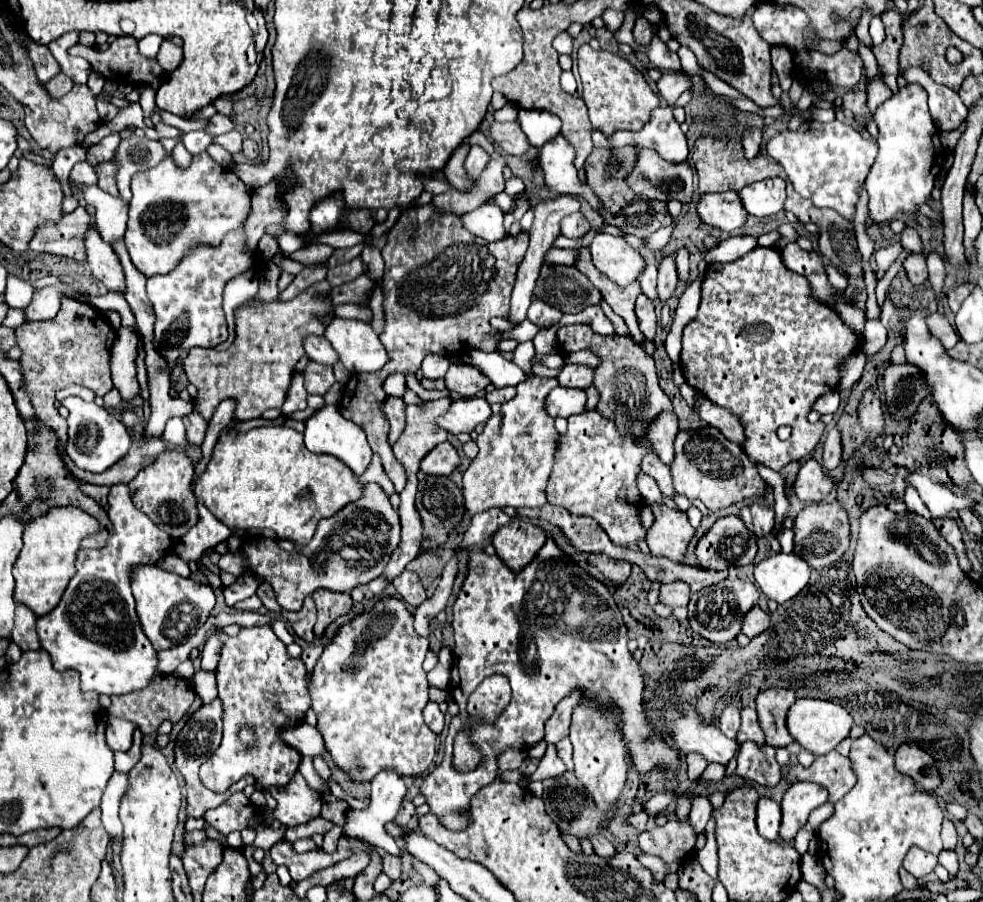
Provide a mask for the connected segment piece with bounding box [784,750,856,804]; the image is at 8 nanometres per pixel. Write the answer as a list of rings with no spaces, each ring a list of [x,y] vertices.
[[[836,750],[816,758],[810,768],[804,768],[802,764],[788,766],[784,778],[788,780],[788,784],[816,782],[824,786],[828,790],[830,804],[836,804],[840,798],[844,798],[856,782],[850,768],[850,758],[840,756]]]

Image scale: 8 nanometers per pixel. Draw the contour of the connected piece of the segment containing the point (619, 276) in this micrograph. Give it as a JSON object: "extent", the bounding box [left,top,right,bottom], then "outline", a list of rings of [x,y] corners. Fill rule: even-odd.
{"extent":[588,234,646,286],"outline":[[[598,234],[588,246],[594,266],[616,286],[628,286],[640,278],[646,268],[640,252],[630,248],[624,238]]]}

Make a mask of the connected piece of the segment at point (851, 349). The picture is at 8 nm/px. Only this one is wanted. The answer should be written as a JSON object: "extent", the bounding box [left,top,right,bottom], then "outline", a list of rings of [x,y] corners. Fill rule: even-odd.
{"extent":[680,248,858,470],"outline":[[[754,248],[752,252],[748,252],[746,256],[734,260],[734,262],[714,262],[714,264],[708,264],[706,268],[706,276],[704,276],[704,282],[702,282],[702,302],[700,302],[700,310],[698,310],[698,316],[684,328],[684,334],[682,334],[682,358],[680,358],[680,366],[682,366],[682,374],[686,378],[686,382],[696,388],[698,392],[702,392],[708,400],[712,400],[714,404],[730,410],[732,414],[736,414],[740,418],[740,422],[744,424],[744,430],[746,430],[746,442],[744,442],[744,452],[748,454],[748,458],[752,462],[758,462],[758,464],[764,464],[772,470],[780,470],[782,466],[786,466],[788,462],[792,460],[800,460],[804,458],[806,454],[810,454],[814,450],[814,446],[818,444],[820,436],[822,436],[822,430],[824,430],[824,424],[818,422],[818,424],[810,424],[806,420],[808,412],[812,410],[812,404],[818,396],[826,394],[826,392],[832,392],[836,390],[838,386],[838,380],[840,380],[840,362],[850,358],[852,354],[858,352],[858,336],[856,332],[844,324],[844,320],[840,318],[840,314],[830,308],[828,304],[816,300],[812,296],[812,290],[810,290],[810,284],[804,276],[788,270],[788,266],[784,264],[782,260],[782,252],[778,248]],[[784,424],[790,424],[792,426],[792,436],[782,442],[776,434],[776,430]]]}

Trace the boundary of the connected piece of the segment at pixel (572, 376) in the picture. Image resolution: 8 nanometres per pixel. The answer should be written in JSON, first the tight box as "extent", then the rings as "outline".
{"extent":[556,364,592,390],"outline":[[[566,364],[556,376],[556,380],[558,380],[558,386],[586,390],[592,384],[592,370],[588,370],[588,366],[582,366],[582,364]]]}

